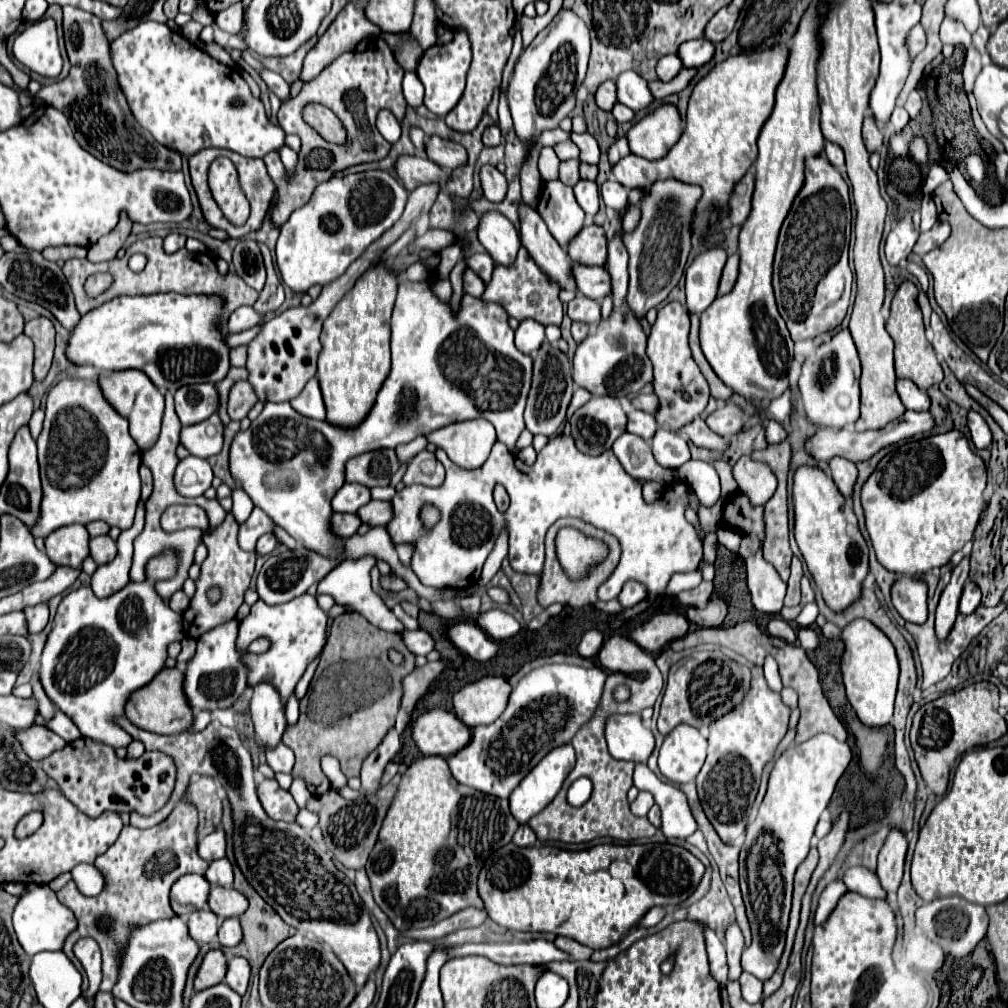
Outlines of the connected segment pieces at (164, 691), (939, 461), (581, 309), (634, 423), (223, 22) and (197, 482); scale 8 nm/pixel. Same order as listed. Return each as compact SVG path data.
M163 668L147 686L135 690L125 702L125 716L141 730L155 734L179 734L191 728L193 710L187 708L183 696L183 672L177 668Z
M959 430L935 434L923 440L911 440L889 452L869 476L861 490L867 530L877 560L891 572L901 576L925 574L935 566L945 566L951 556L971 540L973 530L983 512L983 492L987 486L985 462L969 448L967 438Z
M577 294L569 302L567 314L569 314L571 320L579 320L579 322L587 322L587 324L595 326L601 320L601 304L597 300L591 300L587 296L579 296Z
M629 410L629 422L627 422L627 430L631 434L641 436L643 440L651 440L657 432L657 420L655 416L641 412L641 410Z
M237 4L237 6L231 6L231 8L227 8L227 10L223 10L223 12L219 12L217 16L215 16L215 24L223 30L223 32L229 32L229 34L239 34L239 30L241 30L241 4Z
M187 456L175 468L175 490L185 498L197 498L211 488L213 472L207 460Z

